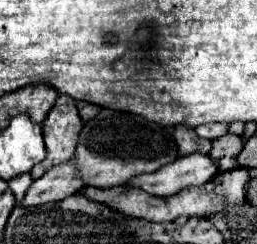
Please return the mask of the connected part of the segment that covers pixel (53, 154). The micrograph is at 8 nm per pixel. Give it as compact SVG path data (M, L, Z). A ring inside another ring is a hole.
M61 94L41 126L47 146L47 158L37 166L33 166L31 176L35 180L41 178L53 166L73 158L79 142L79 132L83 128L83 122L75 108L75 100Z

